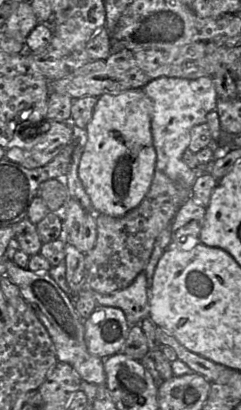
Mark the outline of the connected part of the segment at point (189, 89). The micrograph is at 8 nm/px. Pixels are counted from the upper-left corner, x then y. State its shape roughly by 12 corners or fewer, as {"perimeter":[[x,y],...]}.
{"perimeter":[[160,77],[152,102],[156,169],[192,189],[191,129],[216,108],[212,77]]}

